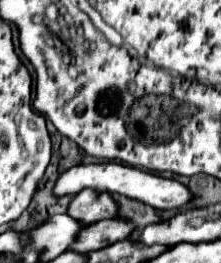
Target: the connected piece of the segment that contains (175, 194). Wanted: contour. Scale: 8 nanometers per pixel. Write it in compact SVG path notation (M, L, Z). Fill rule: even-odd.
M101 162L101 164L77 164L71 166L67 170L63 170L53 186L53 194L55 196L73 196L77 192L81 192L83 188L89 188L97 194L107 192L107 194L121 194L127 196L131 200L139 200L145 202L153 208L159 210L171 210L171 208L179 208L181 204L187 204L191 200L191 192L177 180L169 180L169 178L161 178L155 176L151 172L143 172L139 168L131 168L125 164L117 164L117 162Z

